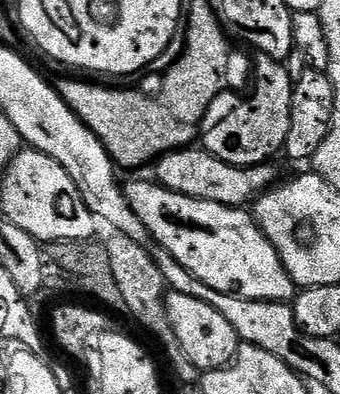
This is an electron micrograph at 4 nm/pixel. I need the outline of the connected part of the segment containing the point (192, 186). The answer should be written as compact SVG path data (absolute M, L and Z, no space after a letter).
M203 147L174 149L172 153L166 153L160 158L155 168L157 168L156 180L171 191L234 207L244 206L246 204L244 201L252 202L262 193L268 193L279 181L277 169L273 163L232 165L208 153Z

